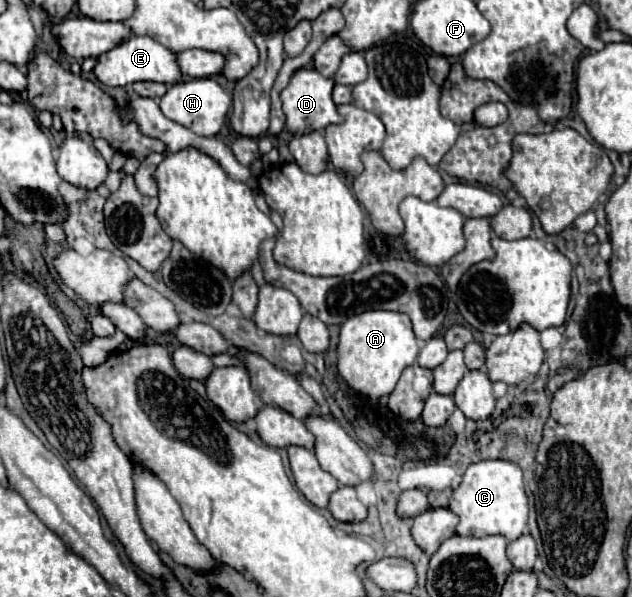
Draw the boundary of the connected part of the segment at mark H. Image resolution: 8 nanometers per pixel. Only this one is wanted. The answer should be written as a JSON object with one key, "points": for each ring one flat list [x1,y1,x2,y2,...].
{"points":[[223,76,199,79,187,79,183,83,171,85,167,93,159,99,159,107,171,121,191,129,197,135,213,137,220,132,227,118,227,111,232,105,234,82,227,81]]}

